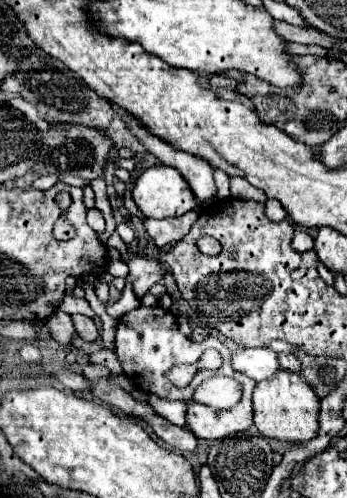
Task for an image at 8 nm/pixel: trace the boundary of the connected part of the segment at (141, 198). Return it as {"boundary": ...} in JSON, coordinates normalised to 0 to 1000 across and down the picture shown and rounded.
{"boundary":[[[467,329],[409,345],[409,353],[386,365],[380,398],[403,426],[427,438],[524,434],[576,414],[513,341]]]}

